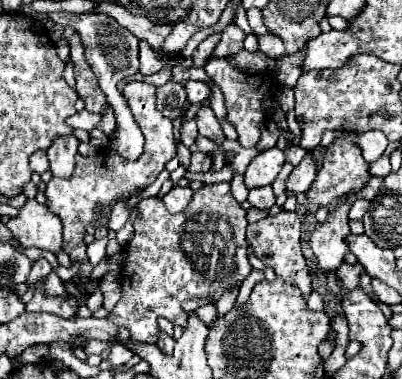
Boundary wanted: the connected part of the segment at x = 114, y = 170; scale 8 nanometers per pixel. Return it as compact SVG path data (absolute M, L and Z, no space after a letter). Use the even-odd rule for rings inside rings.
M129 82L123 90L123 96L133 112L133 118L137 122L137 126L141 128L143 136L145 136L145 150L139 156L139 160L125 160L121 154L117 154L111 148L99 150L95 156L81 156L77 154L77 166L75 166L75 174L71 178L51 178L51 182L47 184L47 206L53 214L57 214L63 222L63 250L71 256L73 262L81 262L81 280L77 282L83 294L91 294L93 290L93 282L89 282L89 274L91 274L91 266L87 262L85 256L85 230L87 226L93 228L101 228L109 224L111 218L111 208L117 200L129 198L133 192L137 190L145 190L149 184L155 182L155 178L159 176L159 172L165 168L165 164L177 156L177 142L173 136L173 122L169 118L165 118L157 108L155 108L155 86L147 84L147 82Z

